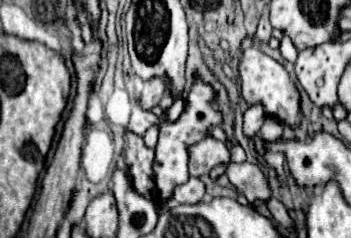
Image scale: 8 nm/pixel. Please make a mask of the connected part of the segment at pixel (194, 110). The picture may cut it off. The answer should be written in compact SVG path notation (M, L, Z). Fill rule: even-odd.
M196 80L188 94L188 108L184 108L178 122L170 124L170 122L166 122L166 114L160 116L162 124L160 124L160 138L158 138L156 160L154 160L154 182L156 182L156 196L160 202L168 202L172 198L172 190L178 184L188 182L188 178L190 178L186 148L194 142L200 142L202 138L206 138L206 134L212 126L220 126L222 118L220 118L220 112L216 112L212 108L212 98L214 98L212 88L208 84L204 84L202 80Z

